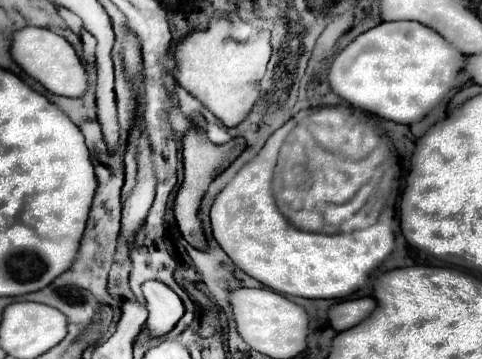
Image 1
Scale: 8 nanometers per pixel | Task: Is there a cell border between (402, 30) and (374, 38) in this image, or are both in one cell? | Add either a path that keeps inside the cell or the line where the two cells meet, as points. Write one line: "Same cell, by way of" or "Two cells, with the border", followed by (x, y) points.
Same cell, by way of (388, 28)

